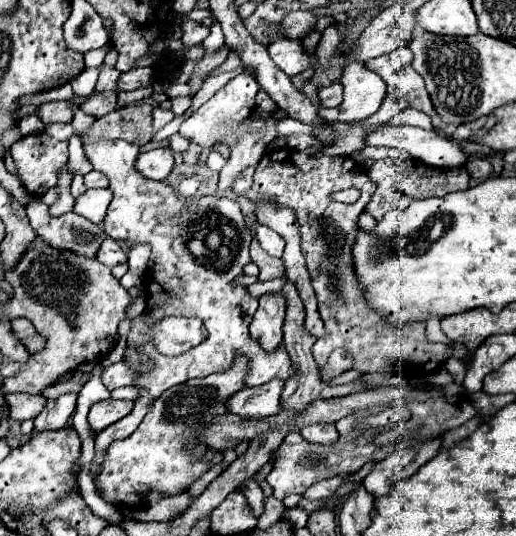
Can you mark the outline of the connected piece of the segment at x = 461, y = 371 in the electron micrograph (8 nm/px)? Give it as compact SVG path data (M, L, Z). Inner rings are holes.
M450 358L445 363L445 368L454 376L455 383L462 384L467 371L462 361Z

